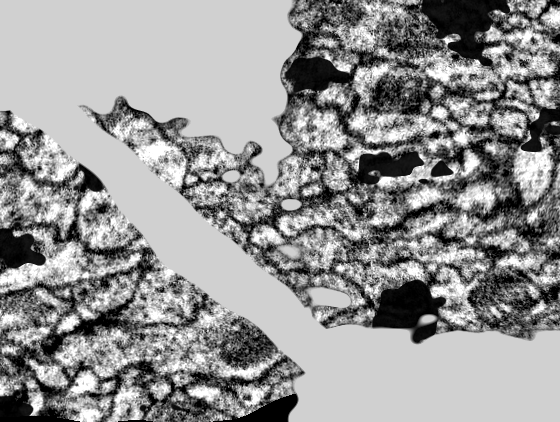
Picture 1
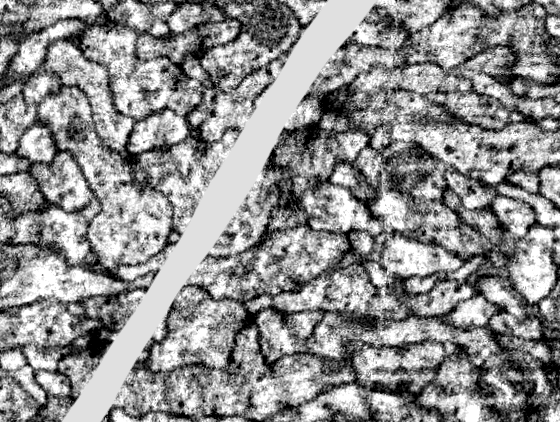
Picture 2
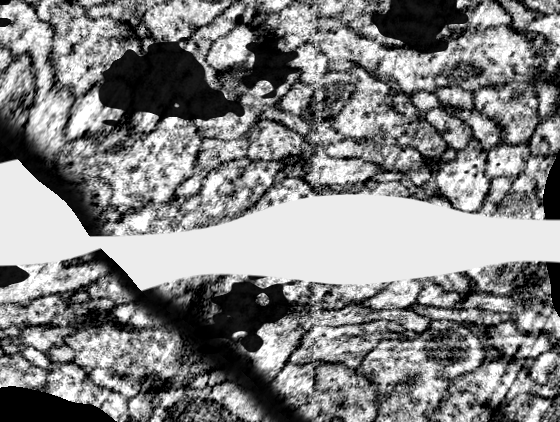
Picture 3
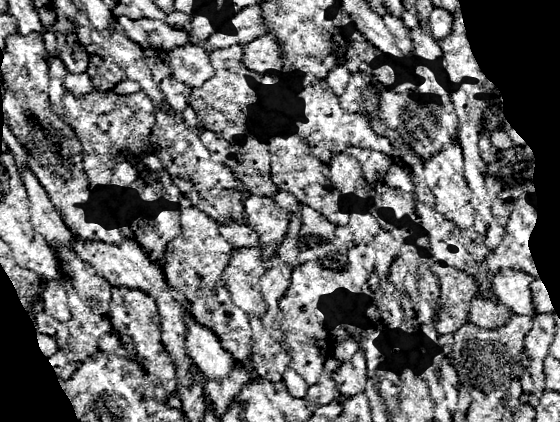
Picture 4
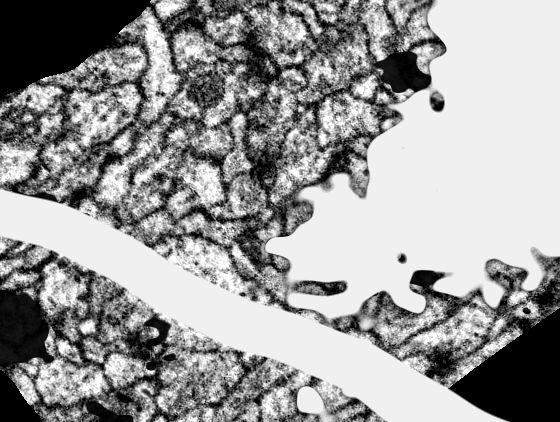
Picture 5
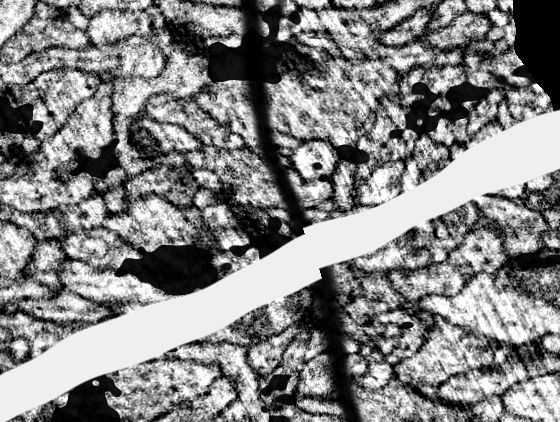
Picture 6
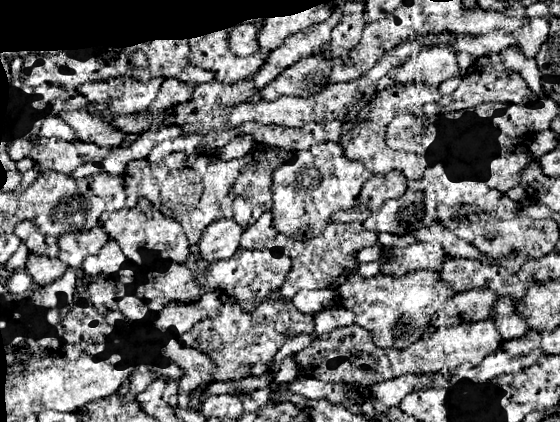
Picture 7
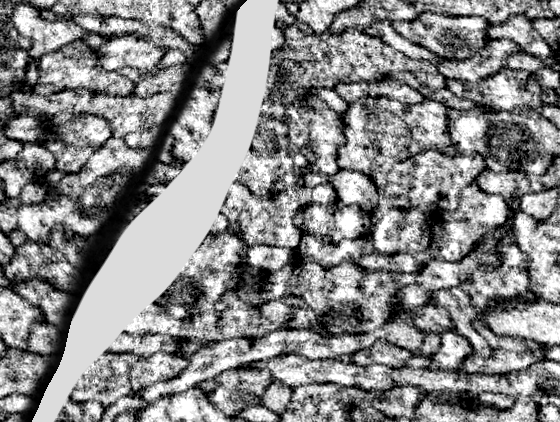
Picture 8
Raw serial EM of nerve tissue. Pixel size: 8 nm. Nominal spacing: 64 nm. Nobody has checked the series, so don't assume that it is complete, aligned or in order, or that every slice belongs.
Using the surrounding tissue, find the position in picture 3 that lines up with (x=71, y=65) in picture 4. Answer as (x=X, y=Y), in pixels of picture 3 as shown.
(x=110, y=313)

